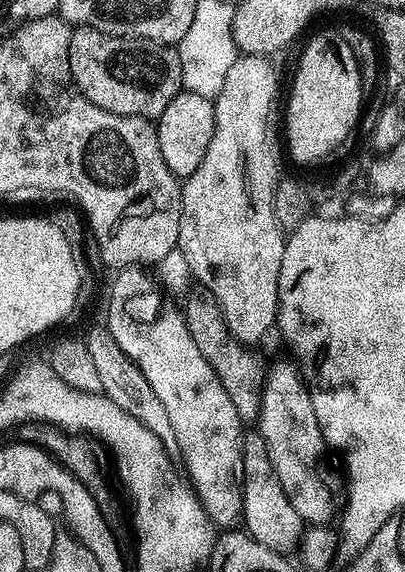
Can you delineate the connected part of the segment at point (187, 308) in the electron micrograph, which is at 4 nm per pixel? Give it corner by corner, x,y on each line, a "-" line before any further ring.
200,284
191,286
184,291
185,302
180,303
181,314
185,317
185,323
191,332
191,340
199,344
199,352
203,352
203,356
219,376
223,388
227,388
227,396
231,396
231,404
235,404
235,412
239,412
243,420
256,419
257,409
261,406
263,362
261,366
260,360
255,355
248,354
245,351
248,349
234,341
221,318
221,309
217,307
213,293

